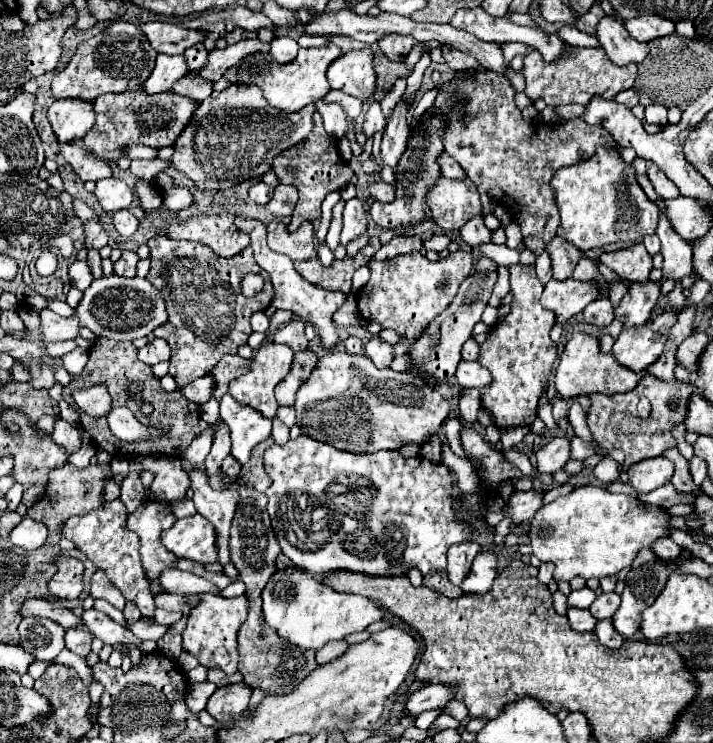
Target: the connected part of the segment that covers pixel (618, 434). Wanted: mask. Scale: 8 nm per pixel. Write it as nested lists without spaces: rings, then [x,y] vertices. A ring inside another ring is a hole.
[[[644,375],[640,383],[628,393],[612,395],[612,397],[590,395],[592,407],[588,413],[588,427],[592,431],[592,437],[602,451],[622,449],[624,451],[624,471],[628,471],[634,463],[648,459],[648,457],[658,457],[666,449],[670,449],[670,445],[676,445],[670,429],[674,423],[684,421],[692,391],[694,391],[692,385],[678,383],[678,381],[664,383],[650,375]],[[640,397],[646,397],[652,405],[652,411],[646,419],[640,419],[636,413],[636,403]]]

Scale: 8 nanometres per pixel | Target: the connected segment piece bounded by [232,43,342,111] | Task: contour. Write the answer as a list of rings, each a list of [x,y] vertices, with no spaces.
[[[330,43],[326,47],[318,47],[318,49],[300,49],[298,57],[292,63],[284,63],[284,65],[274,61],[268,53],[250,53],[250,57],[246,57],[246,61],[242,61],[242,65],[238,65],[234,69],[232,81],[236,85],[258,85],[262,89],[266,101],[270,105],[274,105],[276,109],[298,111],[310,103],[320,101],[330,91],[330,83],[326,79],[326,69],[340,55],[342,55],[342,51],[334,43]]]

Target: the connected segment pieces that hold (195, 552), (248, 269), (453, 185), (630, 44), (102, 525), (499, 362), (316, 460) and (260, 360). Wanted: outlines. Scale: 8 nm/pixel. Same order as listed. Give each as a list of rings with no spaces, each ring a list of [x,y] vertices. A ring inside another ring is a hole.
[[[198,513],[178,519],[170,529],[162,531],[162,545],[180,559],[190,559],[202,565],[216,561],[214,527]]]
[[[164,235],[152,237],[148,241],[148,247],[150,247],[150,261],[152,261],[152,265],[150,265],[150,273],[146,275],[146,279],[162,293],[162,297],[166,301],[166,311],[168,311],[166,325],[160,325],[160,329],[154,329],[154,335],[166,339],[170,349],[172,349],[170,375],[174,377],[174,381],[176,381],[176,385],[180,389],[180,387],[188,385],[190,381],[208,375],[208,371],[220,361],[222,355],[236,353],[240,345],[246,345],[248,335],[252,333],[252,329],[250,329],[250,315],[254,311],[266,309],[270,305],[272,297],[274,297],[274,291],[272,291],[268,273],[254,261],[254,255],[252,255],[250,247],[246,247],[246,251],[242,251],[236,257],[230,257],[230,259],[218,257],[210,247],[206,247],[202,243],[196,243],[196,241],[174,241],[174,239],[164,237]],[[246,273],[260,273],[266,279],[262,293],[258,293],[252,299],[246,299],[240,293],[240,281],[242,281],[242,277]]]
[[[440,177],[428,191],[430,217],[442,231],[458,231],[468,219],[482,215],[480,193],[472,181],[452,181]]]
[[[606,15],[596,27],[596,37],[610,61],[616,65],[628,65],[632,61],[642,63],[648,55],[648,43],[632,39],[626,33],[624,21],[620,21],[618,17]]]
[[[116,499],[82,517],[70,517],[62,527],[62,535],[74,541],[76,549],[82,551],[98,569],[102,569],[108,575],[110,583],[122,591],[126,601],[136,603],[144,617],[152,617],[156,605],[150,591],[150,581],[146,581],[146,571],[140,563],[140,539],[136,533],[126,529],[126,517],[126,507],[120,499]]]
[[[516,263],[509,270],[509,282],[512,287],[512,311],[498,323],[498,327],[490,333],[490,337],[480,345],[480,355],[478,355],[478,363],[482,367],[486,367],[492,375],[494,381],[490,385],[486,385],[486,389],[480,389],[480,401],[482,401],[482,409],[486,413],[490,413],[494,425],[498,429],[508,429],[508,427],[516,427],[516,425],[532,425],[532,421],[536,419],[536,407],[538,407],[538,399],[542,395],[542,391],[548,387],[548,377],[552,373],[554,361],[556,361],[556,343],[550,339],[550,329],[554,325],[554,313],[546,311],[540,305],[540,295],[542,295],[542,285],[534,273],[534,265],[522,265]]]
[[[300,435],[298,439],[290,439],[286,445],[272,445],[266,453],[264,453],[264,467],[266,473],[272,479],[272,487],[266,491],[268,495],[268,513],[272,519],[272,529],[280,541],[282,553],[288,555],[296,567],[320,577],[328,571],[336,571],[336,569],[348,569],[348,571],[356,571],[356,573],[366,573],[366,575],[404,575],[408,569],[416,567],[422,571],[422,575],[430,573],[430,571],[444,571],[446,569],[446,551],[450,545],[454,543],[462,543],[462,541],[470,541],[472,535],[472,527],[462,521],[456,511],[454,511],[454,497],[452,497],[452,489],[454,489],[454,481],[452,481],[452,471],[444,465],[444,463],[432,463],[430,459],[426,459],[424,455],[418,457],[402,457],[398,451],[378,451],[378,453],[346,453],[340,449],[334,449],[332,445],[314,441],[310,437]]]
[[[266,339],[260,349],[254,355],[254,361],[250,365],[250,371],[238,379],[234,379],[230,383],[230,395],[242,403],[242,405],[250,405],[254,409],[258,409],[260,413],[264,413],[266,417],[274,419],[276,411],[278,411],[278,401],[274,399],[274,387],[288,375],[290,371],[290,363],[292,363],[294,351],[290,349],[290,345],[282,345],[282,343],[274,343],[272,339]]]

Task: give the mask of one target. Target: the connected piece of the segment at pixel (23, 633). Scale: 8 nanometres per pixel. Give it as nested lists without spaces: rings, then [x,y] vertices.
[[[24,617],[18,631],[20,647],[40,661],[54,661],[64,649],[64,629],[46,617]]]

